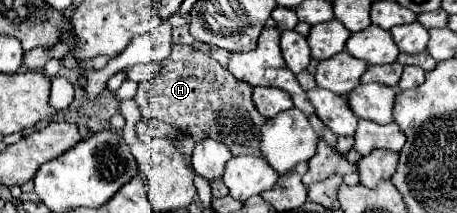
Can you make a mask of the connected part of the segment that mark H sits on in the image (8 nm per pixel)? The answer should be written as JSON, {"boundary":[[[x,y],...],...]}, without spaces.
{"boundary":[[[175,44],[171,56],[163,62],[163,70],[151,80],[139,82],[135,102],[143,118],[155,118],[171,126],[189,126],[197,142],[201,138],[217,138],[229,146],[233,156],[261,156],[261,126],[267,122],[251,100],[253,86],[231,76],[209,54],[187,44]]]}

